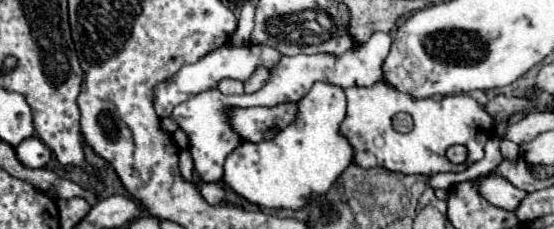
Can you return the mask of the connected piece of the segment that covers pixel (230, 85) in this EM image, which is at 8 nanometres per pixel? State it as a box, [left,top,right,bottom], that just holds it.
[218,79,244,93]

